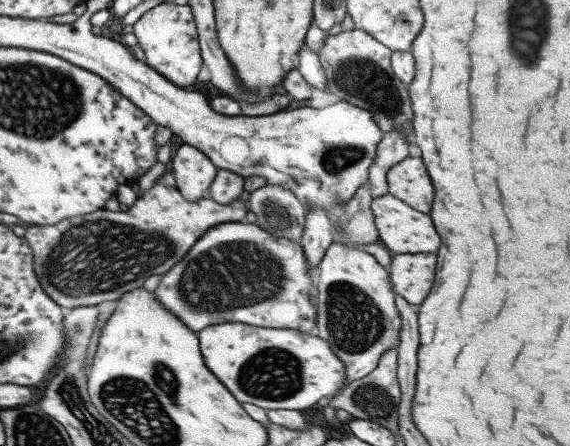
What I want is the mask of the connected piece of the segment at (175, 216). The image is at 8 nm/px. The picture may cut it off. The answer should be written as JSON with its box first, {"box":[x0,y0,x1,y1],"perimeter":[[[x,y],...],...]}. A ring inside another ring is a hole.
{"box":[24,170,249,311],"perimeter":[[[168,170],[150,190],[140,192],[134,205],[125,212],[110,211],[104,207],[94,213],[63,219],[56,225],[33,224],[27,229],[24,239],[33,251],[34,269],[40,285],[54,303],[69,311],[73,307],[114,301],[127,291],[142,288],[150,275],[162,275],[182,261],[206,231],[226,222],[240,222],[248,215],[249,209],[249,201],[244,202],[240,198],[228,205],[222,205],[207,196],[188,201],[177,188],[174,175]]]}

